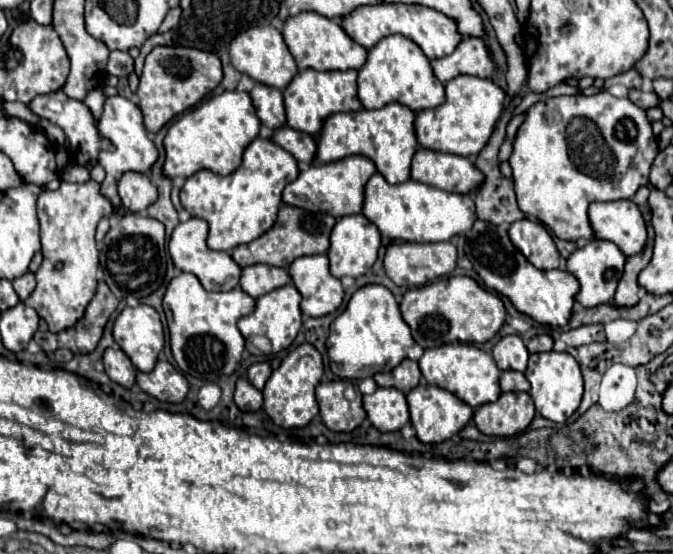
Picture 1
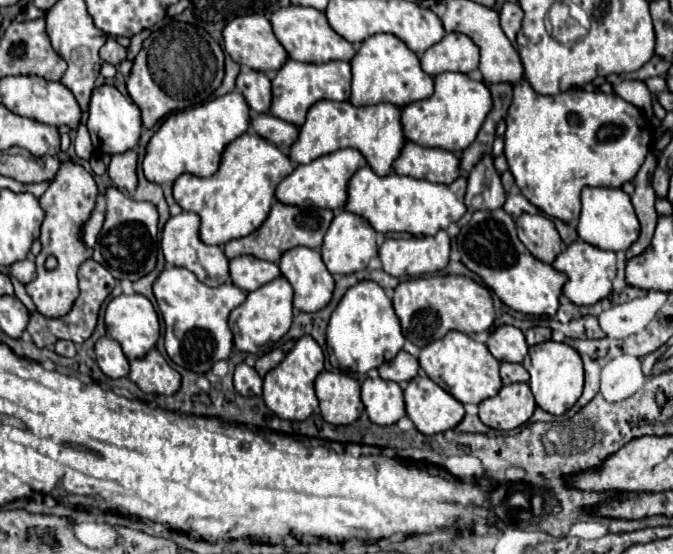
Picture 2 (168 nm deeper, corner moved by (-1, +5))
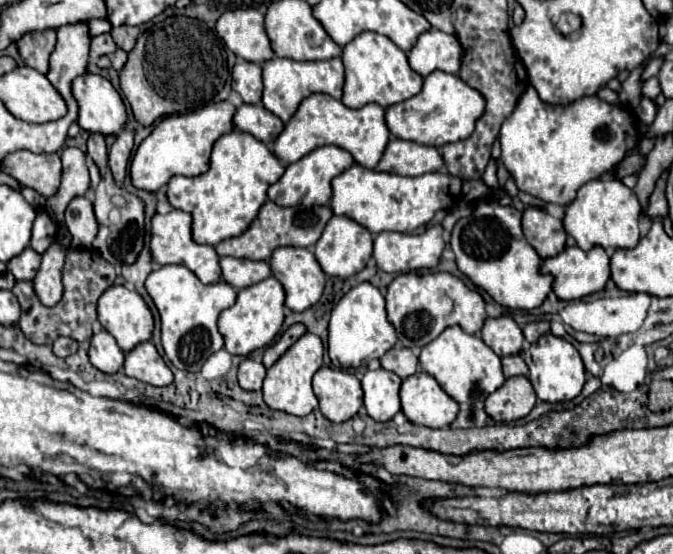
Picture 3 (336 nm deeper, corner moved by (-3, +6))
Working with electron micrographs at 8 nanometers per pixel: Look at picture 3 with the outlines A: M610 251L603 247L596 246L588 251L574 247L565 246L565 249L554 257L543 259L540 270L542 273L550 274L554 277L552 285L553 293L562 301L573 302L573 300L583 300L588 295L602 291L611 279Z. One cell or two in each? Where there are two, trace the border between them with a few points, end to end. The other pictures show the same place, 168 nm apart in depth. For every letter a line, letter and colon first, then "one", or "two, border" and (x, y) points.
A: one

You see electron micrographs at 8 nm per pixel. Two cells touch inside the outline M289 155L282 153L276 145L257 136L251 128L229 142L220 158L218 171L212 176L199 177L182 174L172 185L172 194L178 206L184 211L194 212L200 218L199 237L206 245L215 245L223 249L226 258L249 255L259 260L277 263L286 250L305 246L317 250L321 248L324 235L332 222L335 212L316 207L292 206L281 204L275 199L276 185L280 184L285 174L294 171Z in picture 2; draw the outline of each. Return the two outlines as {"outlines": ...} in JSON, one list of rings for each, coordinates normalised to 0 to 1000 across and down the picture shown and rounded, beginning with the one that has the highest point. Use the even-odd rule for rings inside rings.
{"outlines":[[[[370,231],[333,267],[319,314],[309,319],[270,314],[259,327],[256,350],[270,379],[288,383],[297,394],[297,433],[330,448],[340,433],[368,426],[389,406],[410,361],[410,334],[437,301],[429,280]]],[[[409,361],[398,384],[398,394],[392,397],[380,417],[361,430],[340,433],[330,449],[336,466],[340,468],[351,466],[351,462],[370,460],[385,469],[412,475],[425,451],[441,448],[441,444],[453,444],[467,451],[477,448],[481,424],[496,388],[498,383],[489,377],[475,377],[461,370],[443,374],[418,368],[418,365]]]]}

